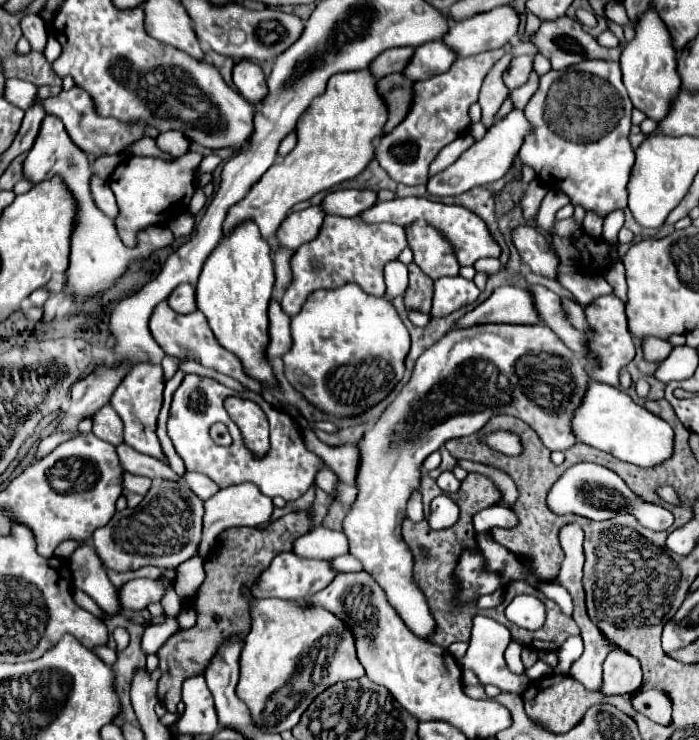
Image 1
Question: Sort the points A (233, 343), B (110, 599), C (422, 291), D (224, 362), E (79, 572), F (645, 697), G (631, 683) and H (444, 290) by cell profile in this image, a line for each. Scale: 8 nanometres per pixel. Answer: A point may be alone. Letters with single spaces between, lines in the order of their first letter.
A
B E
C
D
F
G
H

